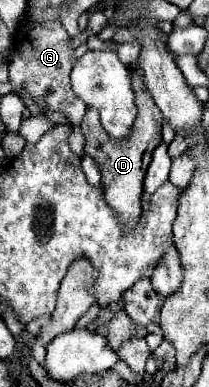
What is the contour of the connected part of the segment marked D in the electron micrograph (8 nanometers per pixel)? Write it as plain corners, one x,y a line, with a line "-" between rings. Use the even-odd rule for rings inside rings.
137,63
131,67
131,83
133,83
135,103
137,103
139,113
137,113
137,119
133,123
133,129
131,129
129,137
125,137
125,139
109,137
99,123
99,111
97,109
87,109
87,113
81,121
81,129
83,129
83,135
85,135
85,155
91,155
99,163
101,173
103,173
101,185
103,185
103,191
105,191
105,199
107,199
109,207
117,211
121,223
127,225
127,227
133,227
137,223
139,215
141,215
141,193
143,193
145,171
151,163
155,147
161,143
159,109
155,107
155,101
145,87
143,71

